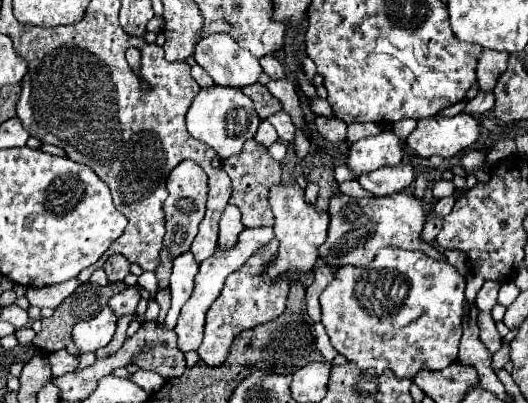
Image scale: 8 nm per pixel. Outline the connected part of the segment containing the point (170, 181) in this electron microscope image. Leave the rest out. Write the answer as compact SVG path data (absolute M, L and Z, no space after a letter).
M182 161L178 167L172 169L172 173L166 179L168 199L164 201L164 215L166 215L166 235L162 245L170 251L170 255L176 259L178 255L190 251L190 245L198 233L198 225L204 219L204 205L208 195L208 175L204 169L194 161Z

